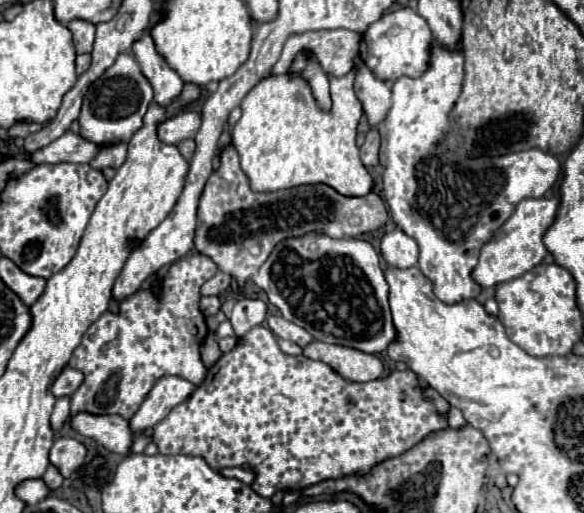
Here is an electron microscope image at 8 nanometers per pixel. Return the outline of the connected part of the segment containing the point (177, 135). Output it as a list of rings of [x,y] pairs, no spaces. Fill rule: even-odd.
[[[189,110],[189,112],[177,114],[175,118],[165,120],[159,126],[159,138],[165,144],[179,144],[181,140],[193,138],[197,134],[199,126],[201,126],[201,116],[193,110]]]

